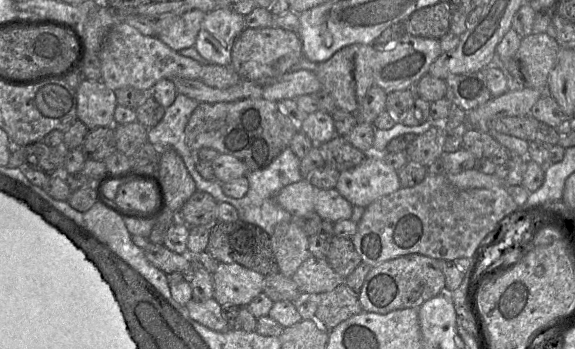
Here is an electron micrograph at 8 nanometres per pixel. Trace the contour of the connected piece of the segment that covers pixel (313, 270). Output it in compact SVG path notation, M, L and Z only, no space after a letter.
M312 255L299 266L291 278L297 284L300 293L322 294L344 283L326 259Z

